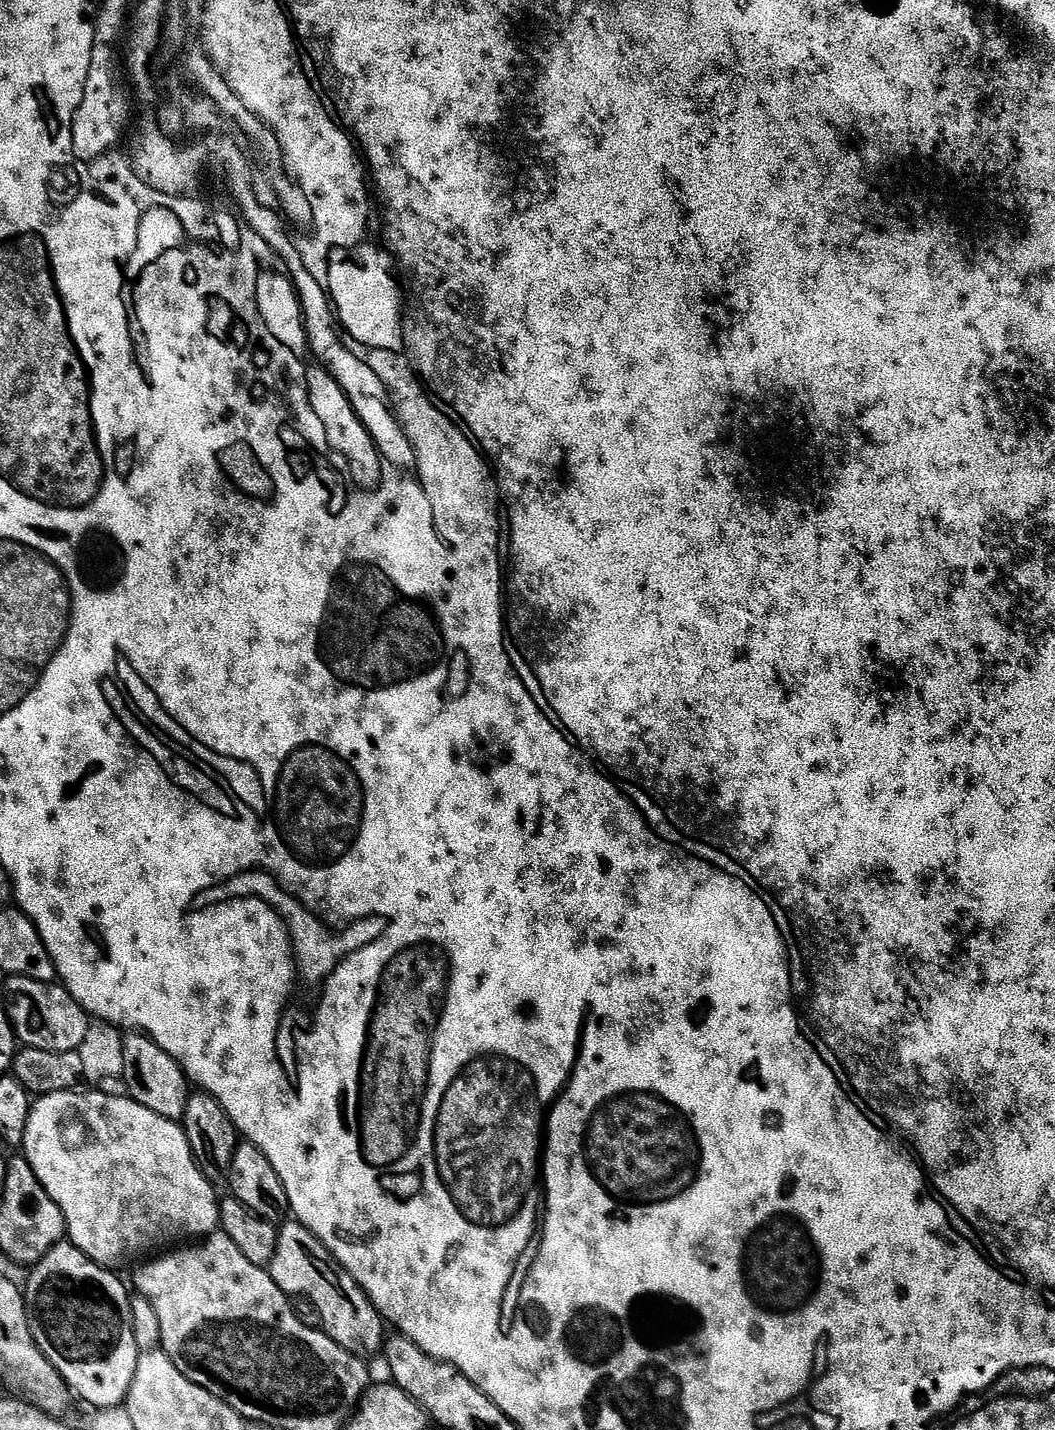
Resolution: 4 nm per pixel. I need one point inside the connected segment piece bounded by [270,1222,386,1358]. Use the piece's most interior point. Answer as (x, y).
(302, 1265)

